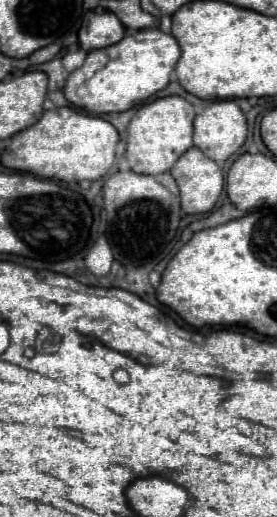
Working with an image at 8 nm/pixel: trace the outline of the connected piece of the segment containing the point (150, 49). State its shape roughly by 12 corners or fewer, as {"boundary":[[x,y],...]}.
{"boundary":[[140,29],[90,51],[64,95],[128,111],[168,85],[180,45]]}

